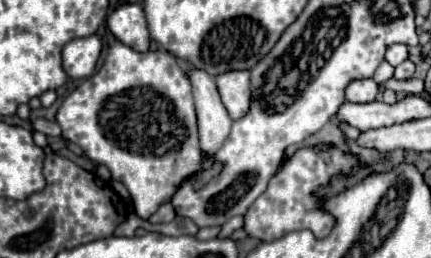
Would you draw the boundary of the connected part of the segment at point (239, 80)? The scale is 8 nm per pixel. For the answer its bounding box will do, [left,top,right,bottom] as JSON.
[215,71,251,119]

